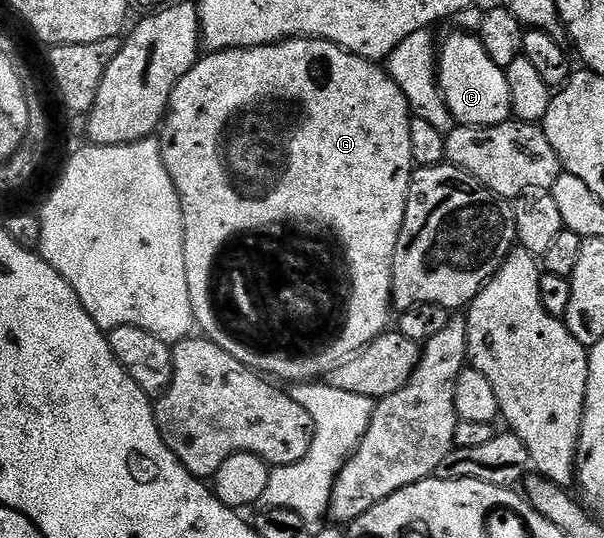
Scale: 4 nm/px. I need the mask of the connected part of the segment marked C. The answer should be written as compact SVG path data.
M456 33L438 48L438 84L449 113L465 127L496 127L512 118L506 70L485 53L478 34Z

